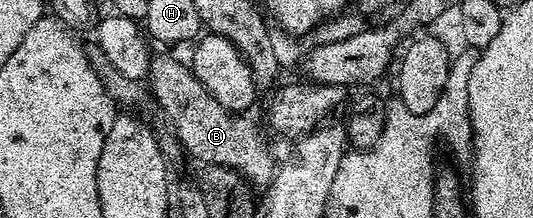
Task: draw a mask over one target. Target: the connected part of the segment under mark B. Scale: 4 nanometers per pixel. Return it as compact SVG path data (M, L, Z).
M154 55L150 62L147 88L157 99L163 115L169 119L172 133L186 153L190 152L202 165L218 164L235 170L244 176L250 185L268 186L275 175L273 152L265 136L252 124L245 114L229 112L195 78L192 67L173 56Z

